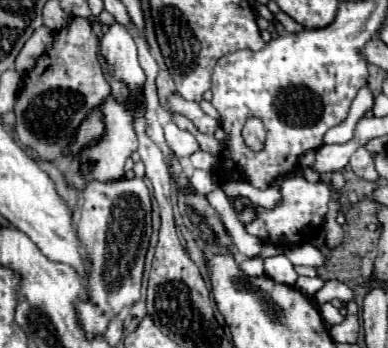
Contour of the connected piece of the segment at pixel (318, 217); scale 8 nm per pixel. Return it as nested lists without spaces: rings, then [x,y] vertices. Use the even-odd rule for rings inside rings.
[[[287,177],[281,183],[283,203],[275,209],[255,207],[259,217],[245,225],[249,235],[259,237],[263,243],[271,243],[275,247],[293,247],[301,243],[311,243],[325,223],[325,215],[329,211],[329,187],[325,183],[309,183],[303,177]]]

